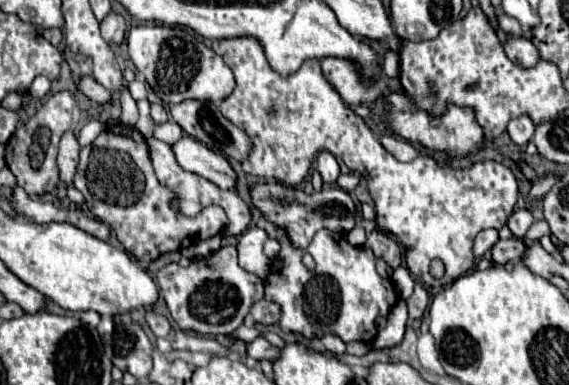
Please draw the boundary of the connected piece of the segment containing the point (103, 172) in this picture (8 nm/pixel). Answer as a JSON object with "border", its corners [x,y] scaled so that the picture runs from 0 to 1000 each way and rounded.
{"border":[[[220,322],[188,327],[156,384],[142,395],[142,426],[135,431],[128,483],[149,509],[160,556],[195,587],[209,634],[255,681],[265,681],[290,655],[322,649],[350,623],[364,623],[385,608],[399,582],[399,556],[388,535],[364,535],[343,566],[304,551],[297,530],[304,504],[276,473],[255,358],[234,327]]]}

